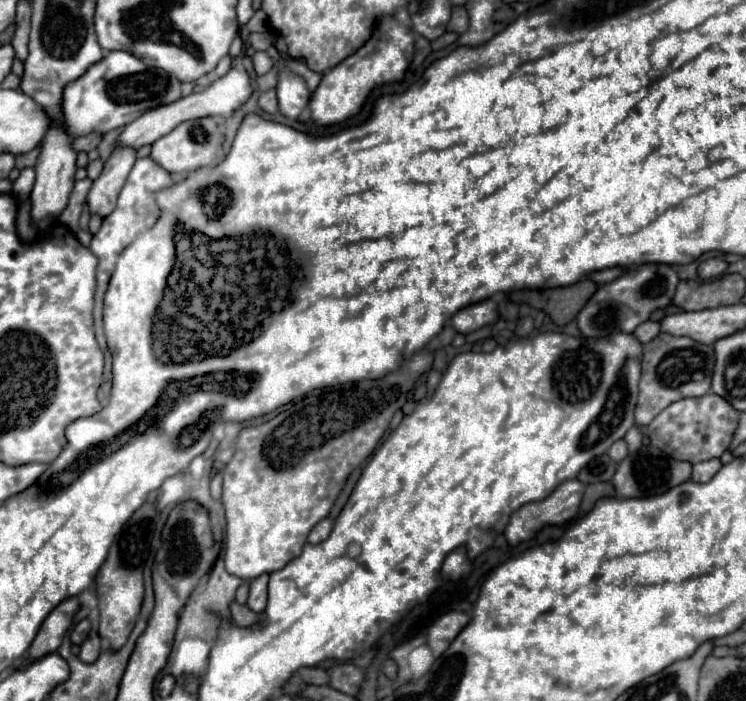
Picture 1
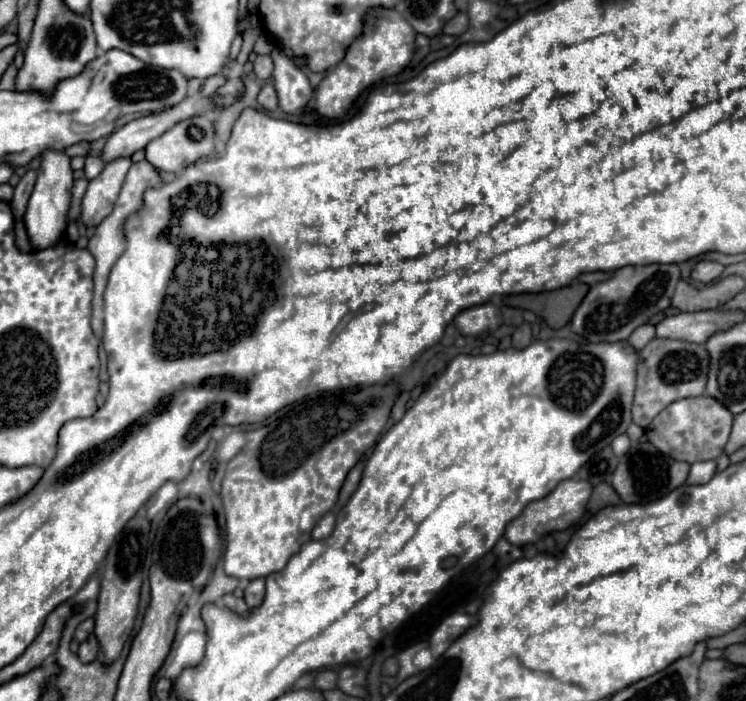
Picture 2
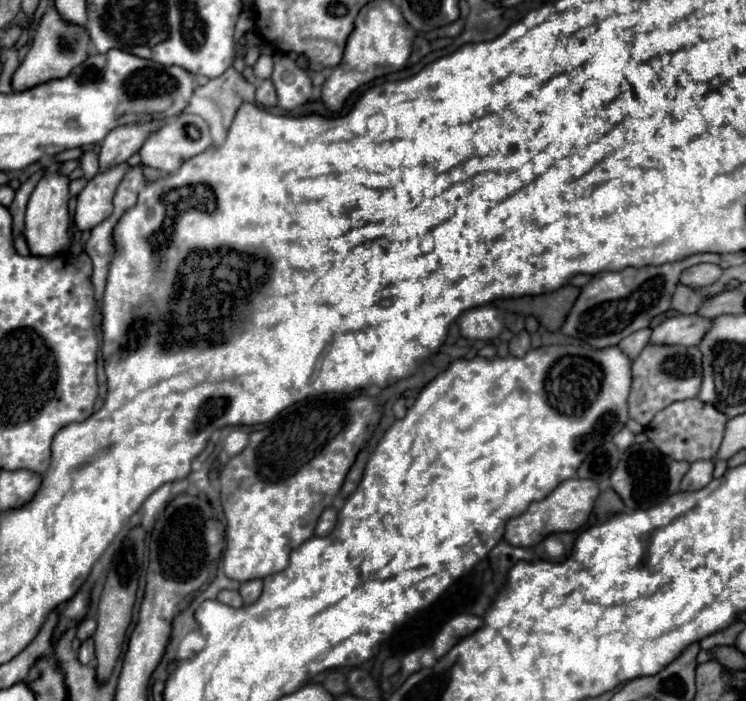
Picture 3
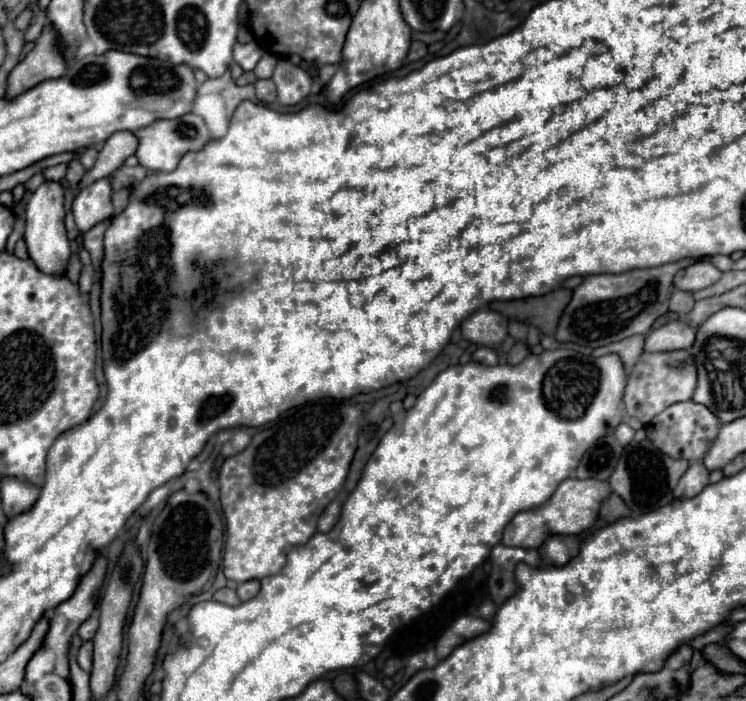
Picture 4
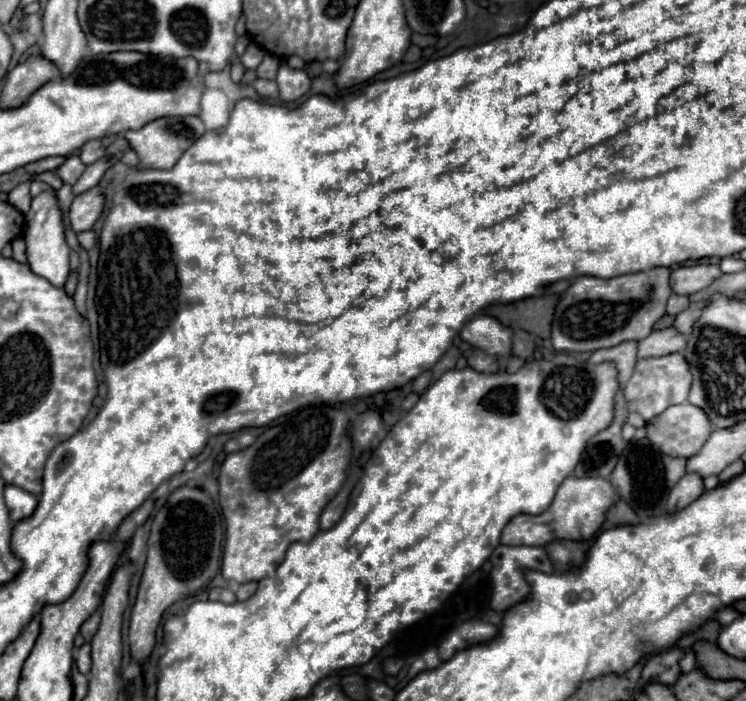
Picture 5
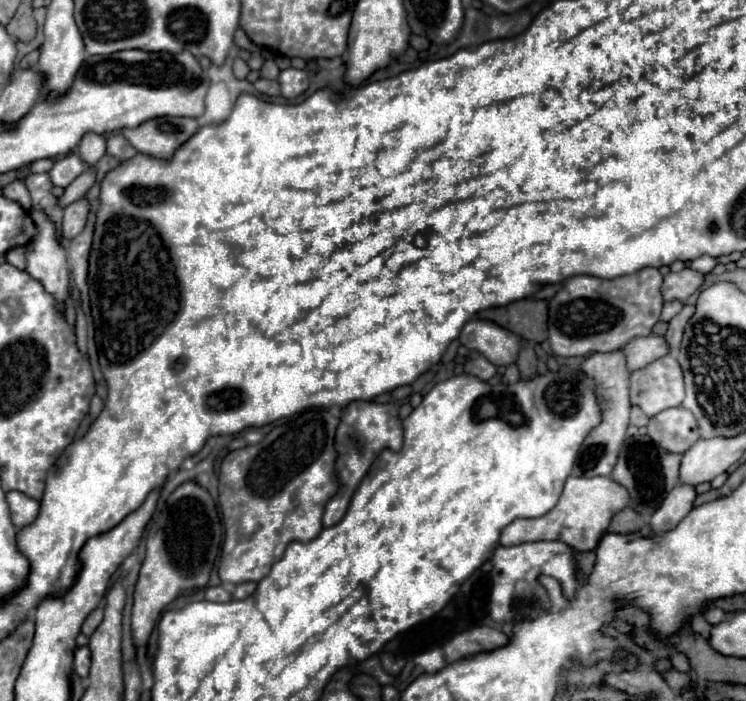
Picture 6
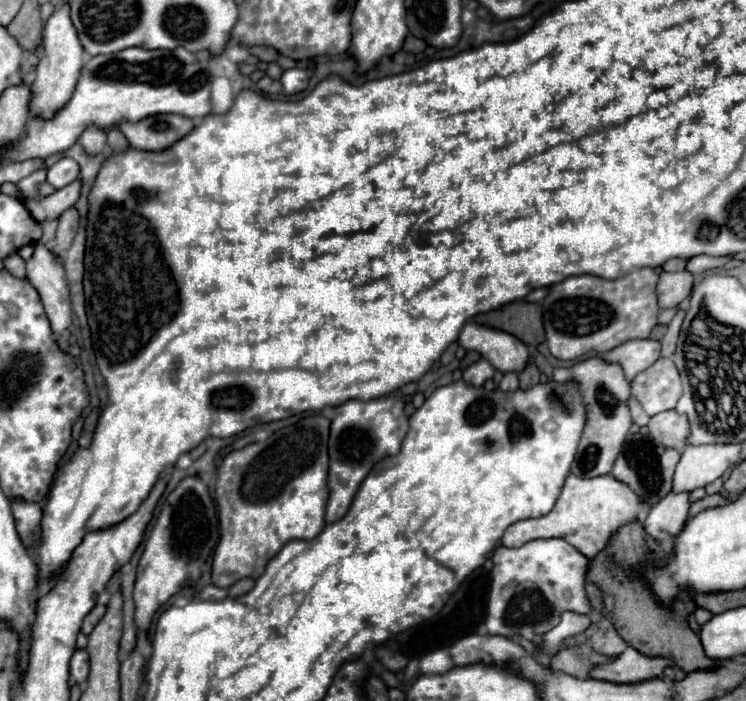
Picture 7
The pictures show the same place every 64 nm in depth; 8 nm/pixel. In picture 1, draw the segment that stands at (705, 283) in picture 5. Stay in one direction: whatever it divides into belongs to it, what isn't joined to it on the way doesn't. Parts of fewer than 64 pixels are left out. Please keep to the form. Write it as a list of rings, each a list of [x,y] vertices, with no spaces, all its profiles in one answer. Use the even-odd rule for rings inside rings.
[[[708,258],[708,260],[700,262],[698,274],[700,274],[702,280],[710,280],[710,278],[722,276],[722,272],[726,272],[726,268],[728,268],[726,260],[722,260],[722,258]]]

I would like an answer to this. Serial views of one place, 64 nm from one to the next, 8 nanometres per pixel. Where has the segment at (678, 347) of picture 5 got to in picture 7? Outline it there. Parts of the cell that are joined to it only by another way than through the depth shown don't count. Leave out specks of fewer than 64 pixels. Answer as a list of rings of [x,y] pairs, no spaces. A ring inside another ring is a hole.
[[[628,340],[620,348],[614,348],[612,352],[600,354],[604,360],[618,362],[624,368],[624,374],[628,380],[636,376],[636,372],[642,372],[644,368],[652,366],[660,358],[660,342],[658,340]]]

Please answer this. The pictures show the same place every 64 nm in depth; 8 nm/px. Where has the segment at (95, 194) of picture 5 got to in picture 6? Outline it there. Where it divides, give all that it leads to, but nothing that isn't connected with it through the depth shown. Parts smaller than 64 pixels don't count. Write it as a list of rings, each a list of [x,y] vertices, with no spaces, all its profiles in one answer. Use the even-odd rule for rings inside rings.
[[[80,198],[72,204],[68,204],[64,208],[64,220],[62,220],[62,236],[66,240],[72,240],[76,238],[84,226],[86,226],[86,220],[88,220],[88,214],[90,214],[90,202],[86,198]]]

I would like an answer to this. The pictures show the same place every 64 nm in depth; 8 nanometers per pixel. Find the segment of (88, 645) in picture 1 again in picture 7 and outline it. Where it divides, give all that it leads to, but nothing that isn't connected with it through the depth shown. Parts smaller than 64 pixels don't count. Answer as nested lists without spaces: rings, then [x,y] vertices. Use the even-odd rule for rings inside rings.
[[[76,650],[72,660],[70,660],[70,674],[74,678],[74,682],[84,682],[88,678],[88,670],[90,670],[90,664],[88,664],[88,652],[86,650]]]

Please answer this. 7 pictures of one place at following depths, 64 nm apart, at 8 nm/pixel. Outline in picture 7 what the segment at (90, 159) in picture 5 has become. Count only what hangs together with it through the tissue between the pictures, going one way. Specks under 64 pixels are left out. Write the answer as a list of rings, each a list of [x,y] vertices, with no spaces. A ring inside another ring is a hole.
[[[90,126],[90,128],[86,128],[82,132],[78,142],[80,142],[80,146],[84,148],[84,152],[88,156],[96,156],[96,154],[100,154],[106,148],[106,132]]]

